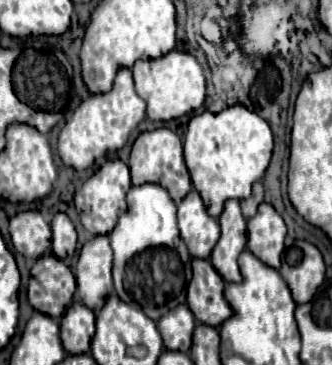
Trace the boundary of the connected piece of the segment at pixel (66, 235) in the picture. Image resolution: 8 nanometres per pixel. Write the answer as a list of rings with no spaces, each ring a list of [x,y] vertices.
[[[57,213],[51,221],[51,247],[59,259],[69,259],[75,253],[77,233],[71,219],[65,213]]]

